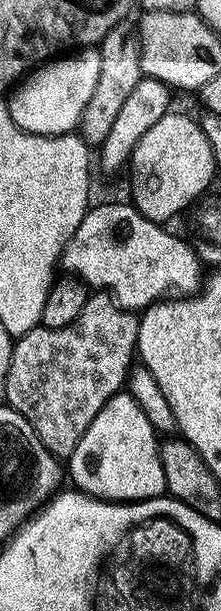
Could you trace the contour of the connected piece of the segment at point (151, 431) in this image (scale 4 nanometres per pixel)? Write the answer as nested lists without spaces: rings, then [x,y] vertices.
[[[121,390],[107,401],[87,426],[86,432],[79,437],[74,452],[67,459],[67,476],[73,479],[72,487],[76,491],[85,492],[97,500],[132,502],[166,495],[159,433],[151,426],[151,422],[147,422],[147,414],[139,410],[139,402],[135,402],[128,391]]]

